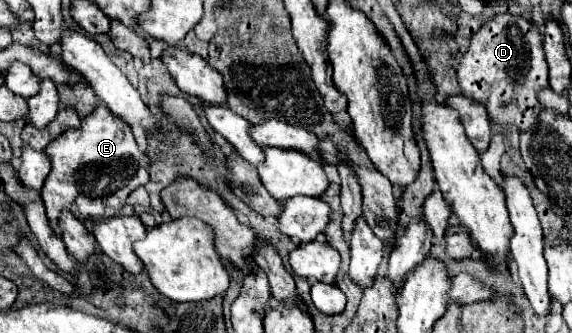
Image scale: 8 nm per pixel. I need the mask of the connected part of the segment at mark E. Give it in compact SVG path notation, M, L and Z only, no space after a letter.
M97 104L95 110L81 120L79 128L67 128L59 138L55 138L45 148L45 152L25 146L21 160L23 164L17 170L21 182L25 182L29 188L35 190L41 190L45 182L45 188L41 190L41 198L51 226L57 224L57 216L61 208L69 208L77 212L75 200L81 194L81 184L99 184L101 186L99 190L103 190L101 200L105 212L111 212L109 216L117 214L125 206L127 196L135 188L145 186L149 182L149 164L151 164L149 156L139 150L139 144L135 142L131 128L125 126L121 118L113 116L105 104Z

